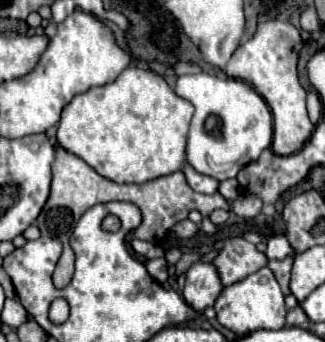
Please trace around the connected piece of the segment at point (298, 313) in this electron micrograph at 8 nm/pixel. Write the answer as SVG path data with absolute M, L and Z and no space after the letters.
M296 306L294 310L288 312L286 324L290 324L290 326L306 326L308 324L308 316L304 314L304 310L300 306Z

